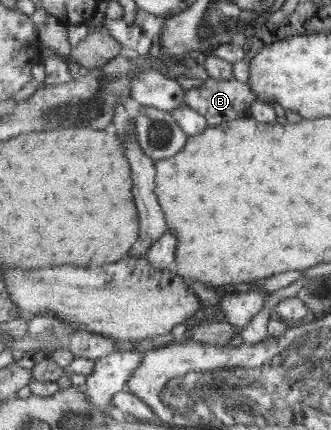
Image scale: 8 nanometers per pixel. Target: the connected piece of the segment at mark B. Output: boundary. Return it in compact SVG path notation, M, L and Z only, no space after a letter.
M210 77L204 80L200 87L189 89L186 92L186 105L205 116L210 127L248 118L254 100L250 86L237 79L219 80Z

